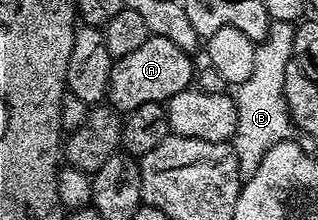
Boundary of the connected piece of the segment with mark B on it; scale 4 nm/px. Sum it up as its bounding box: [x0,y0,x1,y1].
[231,21,294,181]

